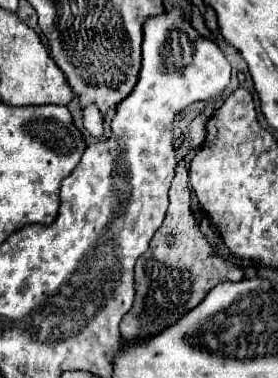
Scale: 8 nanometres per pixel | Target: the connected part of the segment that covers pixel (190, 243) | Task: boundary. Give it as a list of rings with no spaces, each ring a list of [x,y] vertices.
[[[185,160],[177,164],[175,178],[169,188],[169,212],[155,232],[151,246],[139,256],[135,264],[135,302],[133,308],[121,320],[121,342],[145,342],[159,334],[163,328],[177,322],[191,308],[195,308],[211,288],[225,280],[239,282],[245,278],[245,266],[221,258],[219,250],[201,234],[191,210],[189,172]]]

